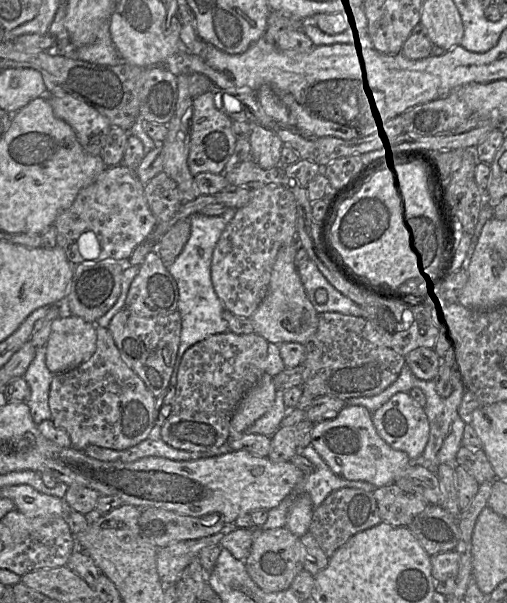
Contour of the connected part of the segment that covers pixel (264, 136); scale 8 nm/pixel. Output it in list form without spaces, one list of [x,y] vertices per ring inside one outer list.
[[[251,125],[250,158],[262,169],[277,167],[283,143],[276,133],[261,125]]]

